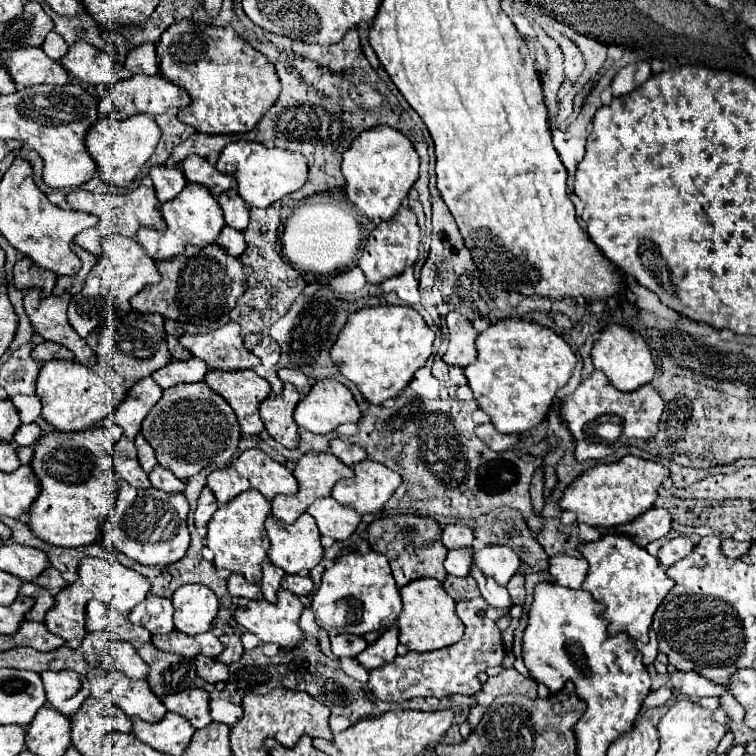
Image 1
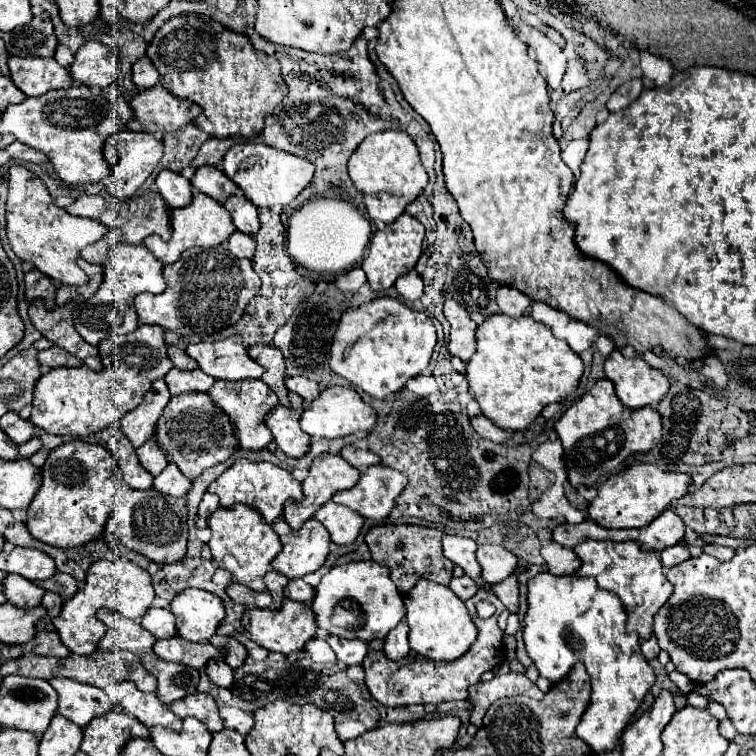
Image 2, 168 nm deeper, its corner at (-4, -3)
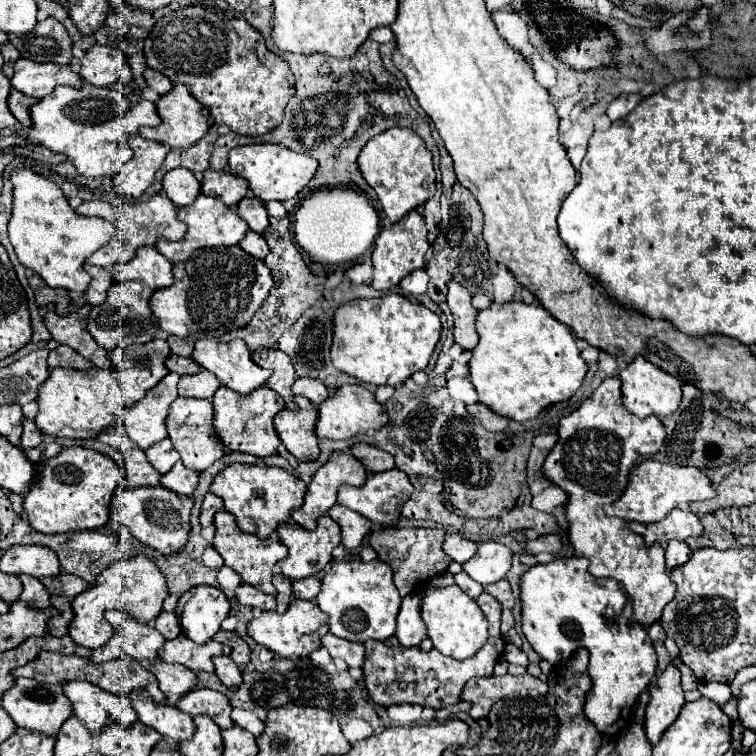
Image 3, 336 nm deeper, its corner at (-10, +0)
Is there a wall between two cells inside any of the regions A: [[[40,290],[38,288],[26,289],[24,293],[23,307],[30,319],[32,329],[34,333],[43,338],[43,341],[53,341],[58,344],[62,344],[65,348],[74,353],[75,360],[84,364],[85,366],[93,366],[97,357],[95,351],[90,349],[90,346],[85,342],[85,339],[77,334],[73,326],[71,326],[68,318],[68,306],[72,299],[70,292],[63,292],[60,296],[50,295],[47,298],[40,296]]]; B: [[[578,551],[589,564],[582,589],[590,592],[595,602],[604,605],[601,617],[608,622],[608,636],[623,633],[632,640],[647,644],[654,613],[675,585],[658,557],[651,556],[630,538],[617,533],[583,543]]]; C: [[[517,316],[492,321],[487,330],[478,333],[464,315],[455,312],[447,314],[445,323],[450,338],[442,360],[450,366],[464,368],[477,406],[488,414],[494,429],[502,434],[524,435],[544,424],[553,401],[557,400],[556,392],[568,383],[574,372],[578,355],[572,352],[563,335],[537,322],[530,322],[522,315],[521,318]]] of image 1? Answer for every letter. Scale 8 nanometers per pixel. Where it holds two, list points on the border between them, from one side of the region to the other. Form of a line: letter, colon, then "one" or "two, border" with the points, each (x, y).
A: one
B: one
C: two, border (479, 333), (474, 343), (477, 352), (476, 359), (464, 368)

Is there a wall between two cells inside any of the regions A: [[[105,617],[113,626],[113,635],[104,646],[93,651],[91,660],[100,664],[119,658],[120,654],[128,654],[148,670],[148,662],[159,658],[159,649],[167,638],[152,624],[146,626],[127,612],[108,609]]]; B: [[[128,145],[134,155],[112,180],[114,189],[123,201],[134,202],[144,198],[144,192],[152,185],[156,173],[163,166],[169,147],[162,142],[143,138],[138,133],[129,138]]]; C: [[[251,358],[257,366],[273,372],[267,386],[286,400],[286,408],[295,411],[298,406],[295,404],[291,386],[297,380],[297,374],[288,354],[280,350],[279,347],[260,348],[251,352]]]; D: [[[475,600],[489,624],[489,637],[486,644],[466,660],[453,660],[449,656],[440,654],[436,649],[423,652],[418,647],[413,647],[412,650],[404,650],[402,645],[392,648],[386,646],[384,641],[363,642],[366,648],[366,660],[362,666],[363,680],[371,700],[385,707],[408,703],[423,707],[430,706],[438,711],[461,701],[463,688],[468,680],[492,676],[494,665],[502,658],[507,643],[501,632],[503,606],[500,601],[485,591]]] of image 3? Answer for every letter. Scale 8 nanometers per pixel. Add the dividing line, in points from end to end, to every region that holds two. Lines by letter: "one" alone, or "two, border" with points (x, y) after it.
A: one
B: one
C: one
D: one

